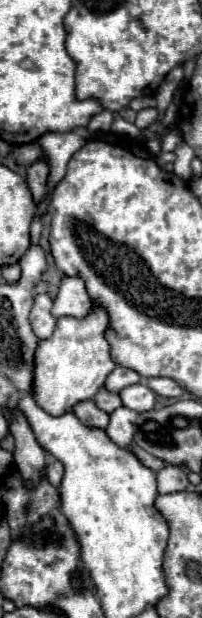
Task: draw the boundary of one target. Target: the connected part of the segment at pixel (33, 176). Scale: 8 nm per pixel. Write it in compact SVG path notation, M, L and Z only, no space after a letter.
M40 160L40 162L36 162L28 168L28 186L30 186L32 196L34 196L36 202L40 202L44 198L46 190L48 190L48 184L46 184L48 182L46 180L48 172L50 172L50 168L48 168L46 160Z

